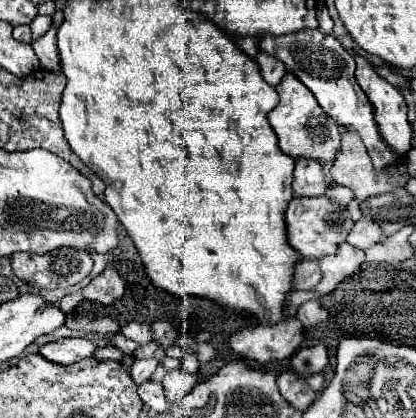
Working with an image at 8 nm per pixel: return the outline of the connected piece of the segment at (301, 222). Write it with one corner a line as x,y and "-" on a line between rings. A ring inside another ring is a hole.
326,196
316,198
292,198
286,208
286,238
288,244
308,260
318,260
326,254
332,254
338,244
344,242
344,234
352,228
352,218
346,212
346,206
330,202

